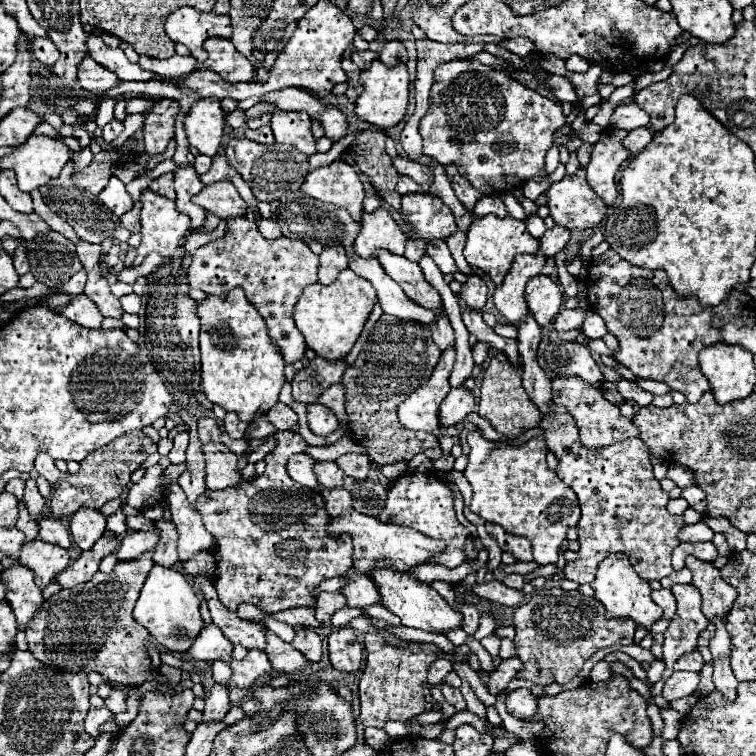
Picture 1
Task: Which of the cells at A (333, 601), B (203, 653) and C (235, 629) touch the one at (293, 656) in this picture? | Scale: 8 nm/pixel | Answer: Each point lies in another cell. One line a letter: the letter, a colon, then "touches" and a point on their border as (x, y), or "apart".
A: apart
B: apart
C: touches (266, 640)

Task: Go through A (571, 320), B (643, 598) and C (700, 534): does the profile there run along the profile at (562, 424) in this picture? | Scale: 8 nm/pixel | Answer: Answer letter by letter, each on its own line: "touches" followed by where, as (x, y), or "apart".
A: apart
B: touches (628, 560)
C: touches (679, 532)

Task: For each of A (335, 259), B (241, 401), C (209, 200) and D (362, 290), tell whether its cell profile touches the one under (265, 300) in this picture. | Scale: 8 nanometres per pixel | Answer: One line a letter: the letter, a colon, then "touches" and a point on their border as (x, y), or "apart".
A: touches (317, 268)
B: touches (259, 315)
C: touches (235, 217)
D: touches (293, 312)

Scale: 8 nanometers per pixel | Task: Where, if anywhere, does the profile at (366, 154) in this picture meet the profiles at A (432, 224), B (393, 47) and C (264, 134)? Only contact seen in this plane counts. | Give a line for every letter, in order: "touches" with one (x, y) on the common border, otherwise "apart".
A: touches (400, 202)
B: apart
C: apart

